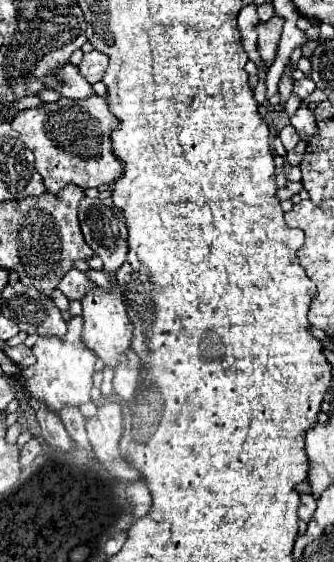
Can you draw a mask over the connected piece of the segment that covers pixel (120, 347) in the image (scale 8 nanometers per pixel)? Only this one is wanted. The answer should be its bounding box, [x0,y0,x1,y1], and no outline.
[82,287,134,367]

